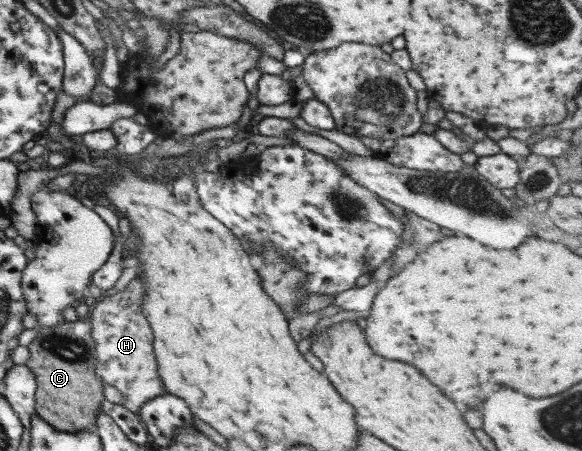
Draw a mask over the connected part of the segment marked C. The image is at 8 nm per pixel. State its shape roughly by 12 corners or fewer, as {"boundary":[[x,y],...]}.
{"boundary":[[91,326],[41,328],[27,346],[36,413],[95,430],[104,382]]}

